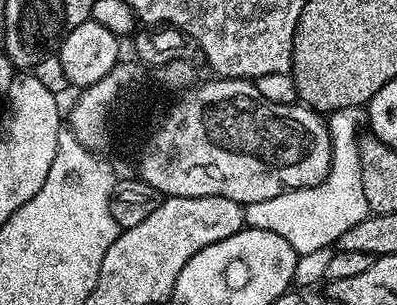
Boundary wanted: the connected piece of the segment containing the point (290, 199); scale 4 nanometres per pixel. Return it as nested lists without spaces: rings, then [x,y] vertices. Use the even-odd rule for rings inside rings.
[[[350,107],[330,112],[325,119],[327,132],[331,138],[331,168],[316,187],[299,187],[296,191],[282,191],[277,197],[260,203],[249,203],[243,208],[243,222],[253,229],[265,229],[269,233],[277,233],[277,237],[285,237],[295,250],[296,256],[313,253],[317,249],[325,249],[338,244],[341,233],[353,229],[357,221],[366,219],[369,212],[365,201],[365,189],[361,189],[361,157],[359,156],[359,141],[361,130],[365,123],[363,107]]]

